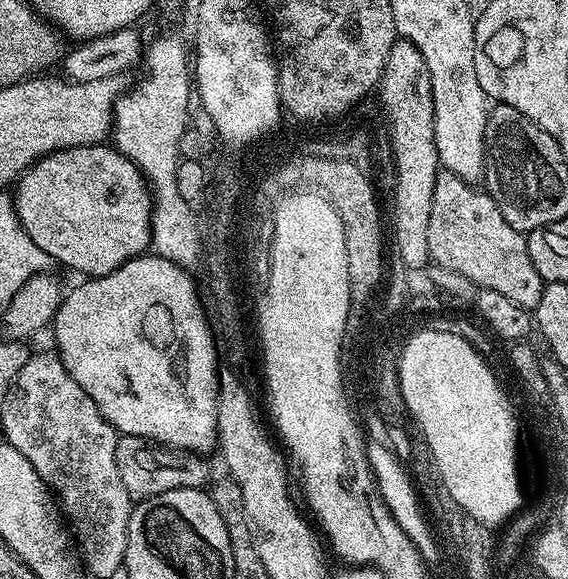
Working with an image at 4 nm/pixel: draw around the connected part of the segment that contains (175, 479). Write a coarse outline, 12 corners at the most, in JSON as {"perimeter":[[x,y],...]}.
{"perimeter":[[119,435],[116,470],[131,501],[205,489],[205,455]]}

